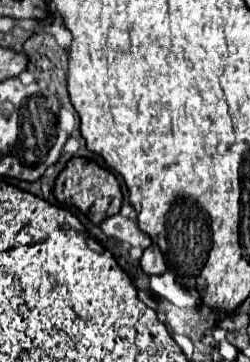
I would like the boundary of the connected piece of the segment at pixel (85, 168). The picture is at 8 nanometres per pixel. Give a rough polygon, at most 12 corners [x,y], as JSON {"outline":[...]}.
{"outline":[[73,157],[59,173],[57,201],[95,225],[119,213],[123,193],[111,171]]}

